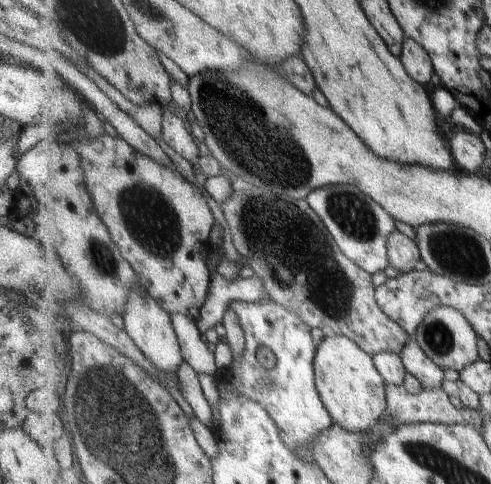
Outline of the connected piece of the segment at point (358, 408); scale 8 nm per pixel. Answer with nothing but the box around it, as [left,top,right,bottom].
[314,333,388,434]

